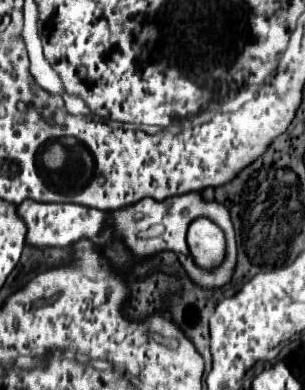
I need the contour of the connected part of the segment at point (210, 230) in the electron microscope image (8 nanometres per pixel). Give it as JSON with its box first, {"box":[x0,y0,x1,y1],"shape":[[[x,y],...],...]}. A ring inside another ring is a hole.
{"box":[187,217,225,269],"shape":[[[197,217],[187,231],[189,251],[199,267],[211,269],[223,261],[225,255],[225,237],[223,231],[205,217]]]}

